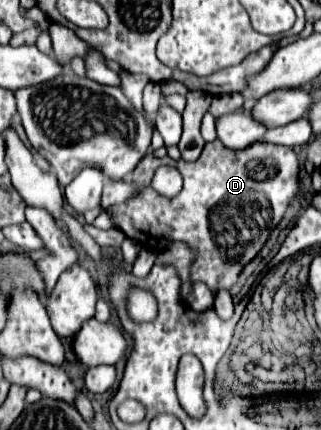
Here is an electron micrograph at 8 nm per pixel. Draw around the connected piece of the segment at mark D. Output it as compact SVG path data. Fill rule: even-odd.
M219 139L213 143L207 143L201 157L193 163L185 161L173 161L171 157L157 159L151 155L151 151L143 157L143 161L135 167L135 171L129 177L133 183L137 183L141 189L137 195L133 195L129 201L109 207L113 215L113 225L121 229L129 239L141 241L143 235L149 239L167 239L167 241L185 241L189 247L197 251L197 259L191 269L189 283L183 283L181 297L185 299L193 281L203 281L209 285L209 289L215 293L219 289L231 289L237 281L241 269L261 251L263 243L267 241L269 233L277 227L281 221L289 201L293 197L299 197L299 161L291 147L277 147L269 143L257 143L253 147L241 149L241 151L229 151L219 145ZM161 165L175 167L183 177L183 189L175 197L163 197L155 193L155 189L149 187L151 177L155 175L155 169Z

